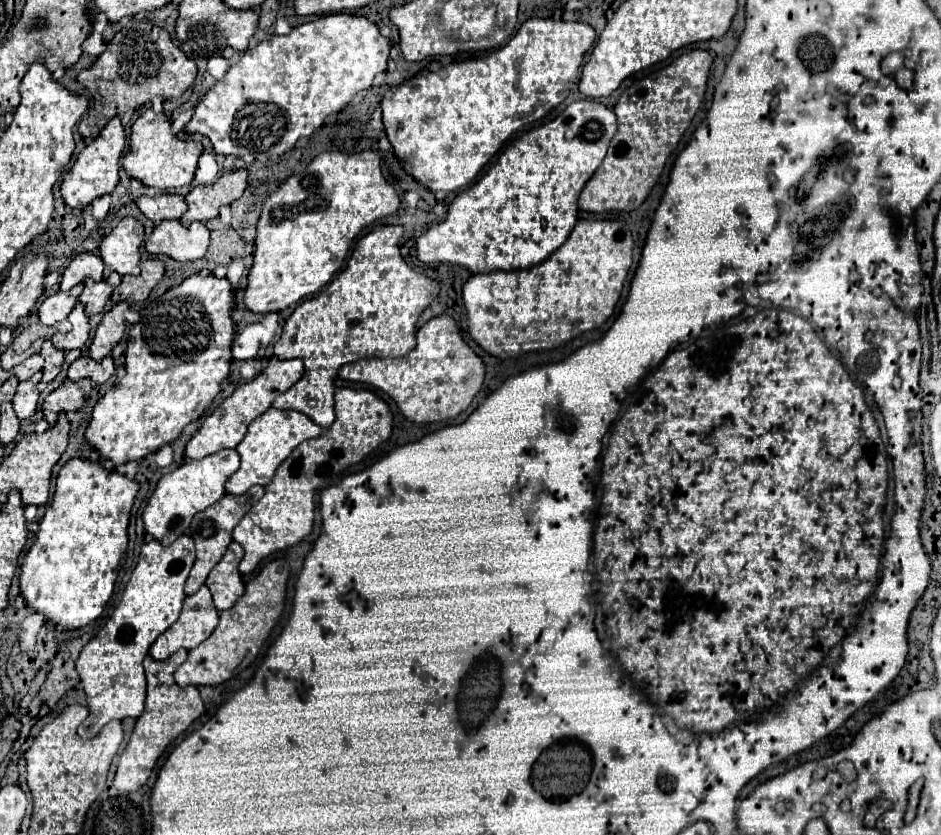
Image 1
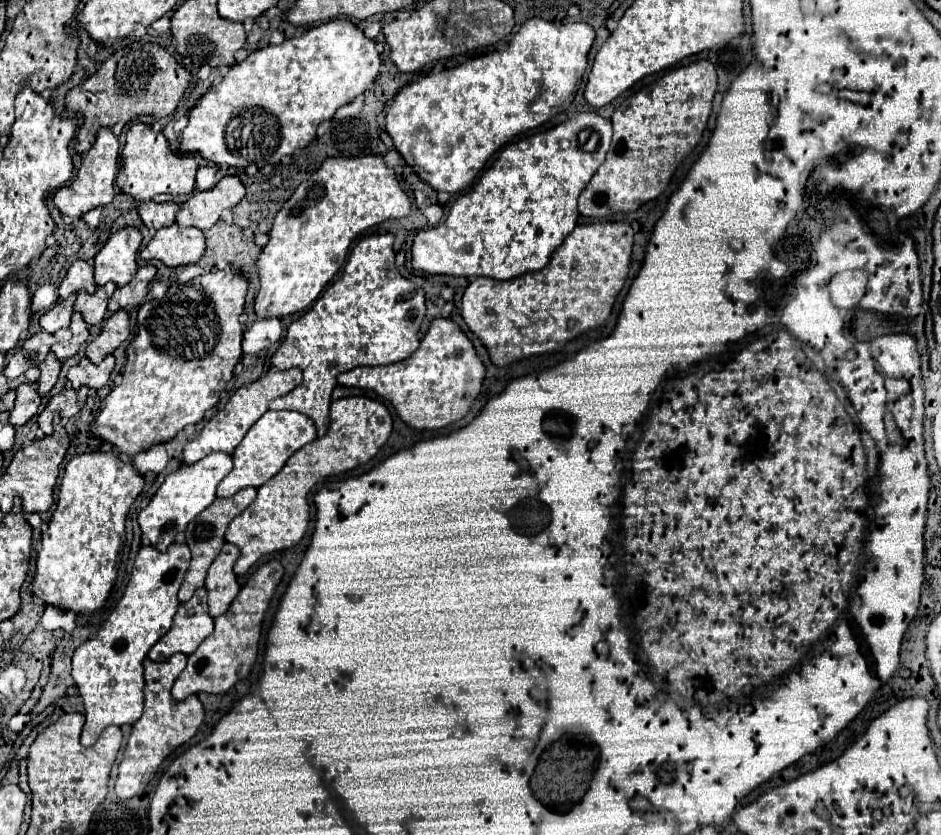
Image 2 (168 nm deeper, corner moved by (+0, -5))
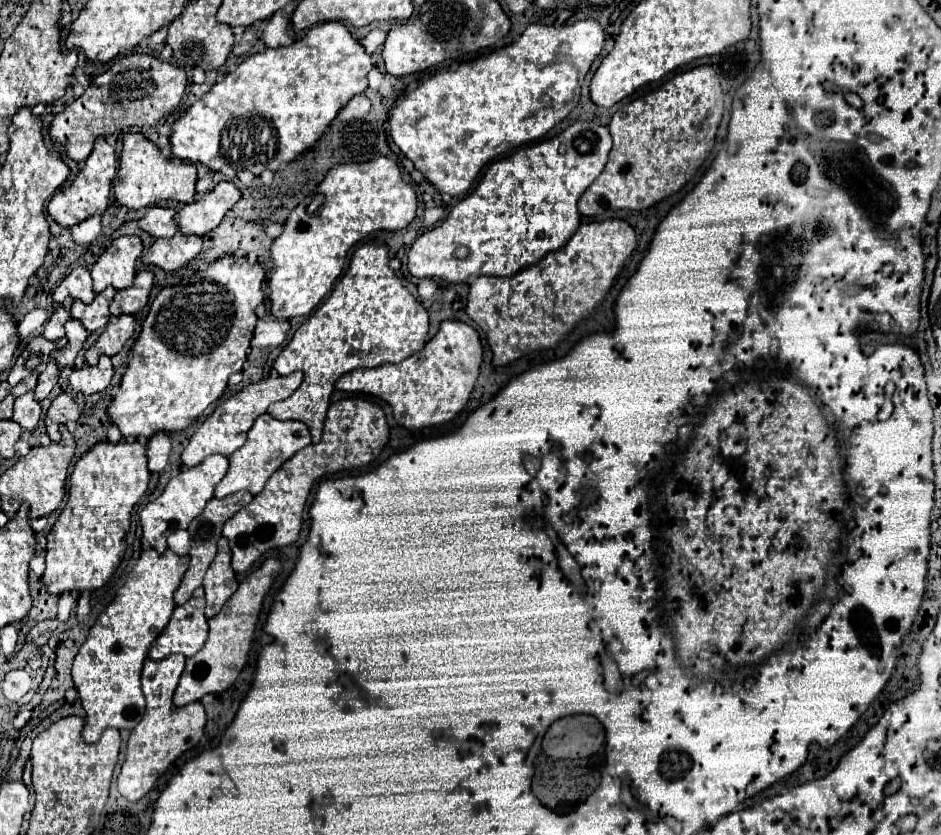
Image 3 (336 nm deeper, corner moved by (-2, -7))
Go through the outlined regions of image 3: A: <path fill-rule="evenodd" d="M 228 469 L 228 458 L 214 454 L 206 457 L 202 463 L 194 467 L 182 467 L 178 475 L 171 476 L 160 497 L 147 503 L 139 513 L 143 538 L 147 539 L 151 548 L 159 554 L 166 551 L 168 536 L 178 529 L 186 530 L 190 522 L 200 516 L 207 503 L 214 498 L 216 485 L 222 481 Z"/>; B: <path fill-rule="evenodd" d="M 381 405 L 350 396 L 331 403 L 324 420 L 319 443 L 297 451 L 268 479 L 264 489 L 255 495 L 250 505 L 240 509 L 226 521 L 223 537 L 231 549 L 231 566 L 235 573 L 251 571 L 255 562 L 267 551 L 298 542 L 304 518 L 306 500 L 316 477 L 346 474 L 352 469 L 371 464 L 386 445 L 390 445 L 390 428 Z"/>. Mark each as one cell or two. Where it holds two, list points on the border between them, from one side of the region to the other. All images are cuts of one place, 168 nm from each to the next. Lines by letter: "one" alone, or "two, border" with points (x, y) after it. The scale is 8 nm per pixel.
A: one
B: one

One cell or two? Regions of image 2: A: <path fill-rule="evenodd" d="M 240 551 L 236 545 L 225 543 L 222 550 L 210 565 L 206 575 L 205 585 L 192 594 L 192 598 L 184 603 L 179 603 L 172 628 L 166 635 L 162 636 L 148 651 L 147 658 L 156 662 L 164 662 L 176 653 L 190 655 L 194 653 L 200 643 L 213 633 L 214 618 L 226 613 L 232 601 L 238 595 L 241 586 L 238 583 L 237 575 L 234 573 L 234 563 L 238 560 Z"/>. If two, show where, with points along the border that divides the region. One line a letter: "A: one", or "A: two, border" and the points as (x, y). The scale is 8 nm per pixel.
A: two, border (204, 587), (208, 613), (213, 618)

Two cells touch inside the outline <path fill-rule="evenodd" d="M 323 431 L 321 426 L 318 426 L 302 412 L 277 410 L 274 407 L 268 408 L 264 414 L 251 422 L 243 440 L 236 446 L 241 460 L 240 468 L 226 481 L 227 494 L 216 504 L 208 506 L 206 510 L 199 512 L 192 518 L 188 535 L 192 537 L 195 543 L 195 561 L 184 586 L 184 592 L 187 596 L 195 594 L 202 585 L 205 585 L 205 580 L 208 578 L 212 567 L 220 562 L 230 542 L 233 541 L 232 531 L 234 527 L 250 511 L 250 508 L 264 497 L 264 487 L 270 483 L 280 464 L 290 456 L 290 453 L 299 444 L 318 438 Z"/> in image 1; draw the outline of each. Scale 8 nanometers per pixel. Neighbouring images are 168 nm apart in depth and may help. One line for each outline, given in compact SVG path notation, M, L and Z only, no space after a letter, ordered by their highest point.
M274 407L268 408L264 414L251 422L243 440L236 446L241 460L240 468L226 481L225 489L227 494L239 495L246 493L254 485L266 487L276 474L276 469L299 444L318 438L323 431L321 426L318 426L302 412L297 412L297 410L277 410Z
M254 485L246 493L239 495L226 494L216 504L208 506L206 510L199 512L192 518L188 535L192 537L195 543L195 561L184 586L184 592L187 596L195 594L202 585L205 585L205 580L208 578L212 567L220 562L230 542L233 541L232 531L234 527L262 497L264 497L264 487Z

